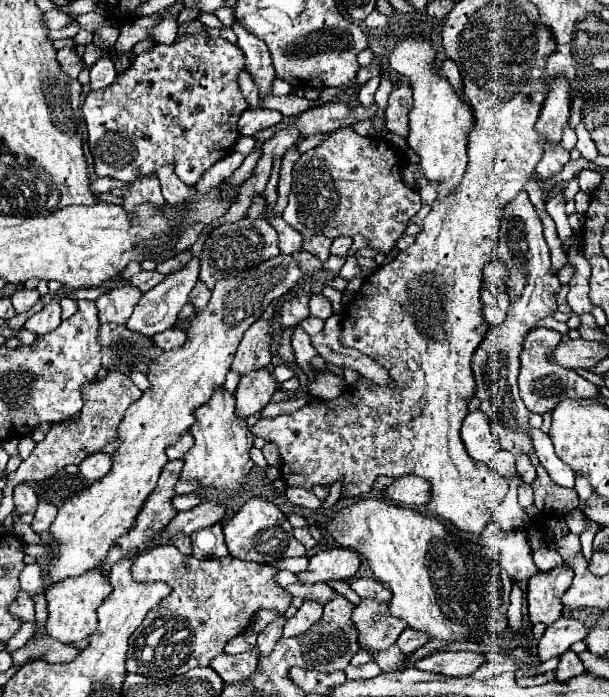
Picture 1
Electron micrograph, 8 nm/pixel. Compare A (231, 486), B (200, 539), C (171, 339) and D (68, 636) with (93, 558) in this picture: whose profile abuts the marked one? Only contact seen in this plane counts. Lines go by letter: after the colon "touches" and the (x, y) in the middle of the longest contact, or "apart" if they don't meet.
A: touches (202, 405)
B: apart
C: touches (178, 346)
D: touches (73, 576)

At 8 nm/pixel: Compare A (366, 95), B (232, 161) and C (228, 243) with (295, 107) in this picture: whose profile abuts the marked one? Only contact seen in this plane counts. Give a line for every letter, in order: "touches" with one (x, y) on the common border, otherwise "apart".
A: apart
B: apart
C: apart

